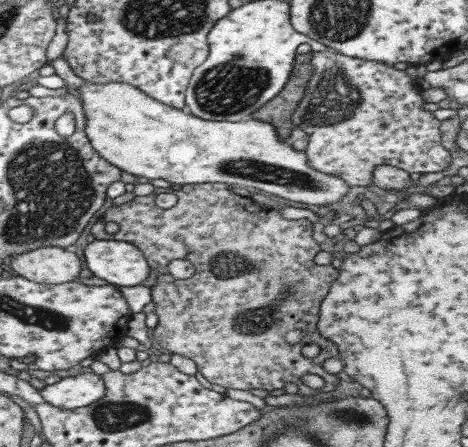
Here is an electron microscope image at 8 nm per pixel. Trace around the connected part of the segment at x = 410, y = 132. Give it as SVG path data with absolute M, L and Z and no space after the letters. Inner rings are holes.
M332 49L312 52L310 63L313 72L291 122L293 127L300 128L308 136L306 158L314 170L338 176L349 186L368 187L374 185L372 175L376 165L392 165L421 175L442 172L450 166L450 152L441 142L441 122L436 120L433 112L422 108L425 91L416 84L412 72L396 70L391 65L375 61L344 56Z

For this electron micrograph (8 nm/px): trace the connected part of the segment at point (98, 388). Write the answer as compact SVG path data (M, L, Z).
M94 372L68 376L52 385L46 385L40 394L52 406L75 409L91 405L106 394L102 375Z

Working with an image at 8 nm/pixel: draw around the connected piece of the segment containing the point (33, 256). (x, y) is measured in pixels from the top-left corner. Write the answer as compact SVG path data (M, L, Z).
M42 247L18 253L10 264L16 274L42 284L64 284L78 280L82 260L74 249Z

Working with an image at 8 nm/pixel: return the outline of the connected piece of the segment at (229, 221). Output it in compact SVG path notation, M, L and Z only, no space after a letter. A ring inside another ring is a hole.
M204 183L182 185L180 190L172 190L172 193L178 197L178 203L170 210L162 210L155 204L155 194L164 193L168 190L164 188L156 188L150 196L138 196L131 202L122 204L121 206L112 206L104 215L104 217L97 221L91 228L91 233L98 240L117 240L128 241L132 243L144 253L153 277L148 285L151 288L152 301L156 303L155 314L157 314L159 322L155 328L150 331L154 343L160 344L162 347L174 354L181 354L194 360L197 365L197 371L212 384L219 384L224 388L235 388L236 390L278 390L286 386L286 382L294 382L298 387L298 394L302 396L310 396L318 394L319 392L328 392L334 390L340 382L336 375L330 374L324 369L325 360L328 358L339 357L338 346L321 336L318 332L317 321L319 320L319 308L324 297L328 294L332 283L338 278L339 270L333 265L317 265L314 261L314 256L320 252L320 243L312 237L313 223L308 219L288 220L282 217L279 212L281 206L274 208L263 206L262 204L254 203L249 193L240 190L231 189L226 184L222 183ZM107 222L116 222L119 225L119 231L115 234L109 234L105 231L104 226ZM175 258L182 258L182 260L190 260L195 267L193 276L187 279L176 279L168 272L168 264ZM308 316L308 322L312 322L312 336L304 336L299 344L288 344L285 342L284 335L290 330L296 330L296 322L302 322ZM307 344L317 344L320 347L320 353L314 358L307 358L302 355L302 348ZM304 374L318 374L320 378L325 380L323 388L316 389L308 387L302 383L302 376Z

